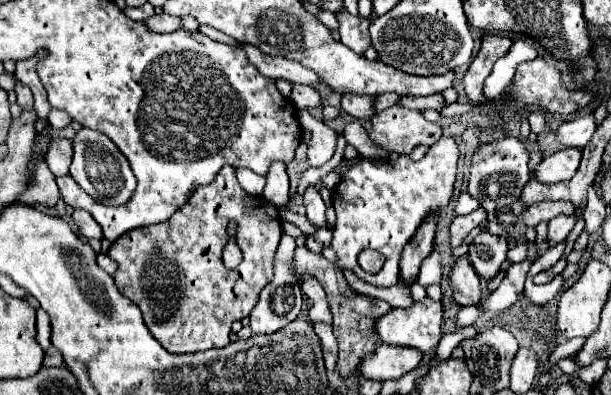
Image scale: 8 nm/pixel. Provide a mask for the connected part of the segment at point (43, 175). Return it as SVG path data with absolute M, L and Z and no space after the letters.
M35 154L35 170L33 170L33 184L17 198L23 204L41 204L41 206L55 206L59 200L59 188L55 184L53 172L47 168L45 154Z

